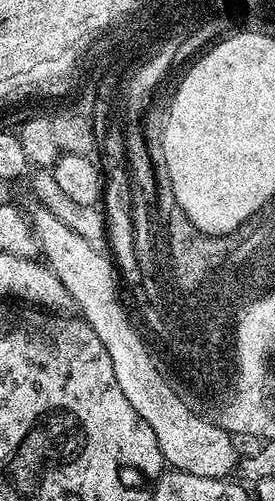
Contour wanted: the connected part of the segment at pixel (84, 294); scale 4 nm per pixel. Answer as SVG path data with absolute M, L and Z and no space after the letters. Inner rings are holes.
M36 207L30 213L30 224L39 252L44 252L43 260L62 283L64 293L72 296L73 303L80 308L77 309L79 316L84 318L94 335L102 339L102 347L106 347L106 355L110 355L110 363L114 363L114 376L118 379L118 387L122 387L122 395L126 395L130 407L134 407L134 411L150 423L165 462L171 468L181 469L190 475L227 478L231 474L228 472L236 465L237 442L231 433L215 426L207 416L199 417L175 393L177 390L173 382L158 371L156 360L148 352L148 341L140 338L139 331L132 326L120 302L118 270L115 265L108 269L112 258L104 261L104 257L96 257L81 235L66 227L61 219L56 219L43 207Z

